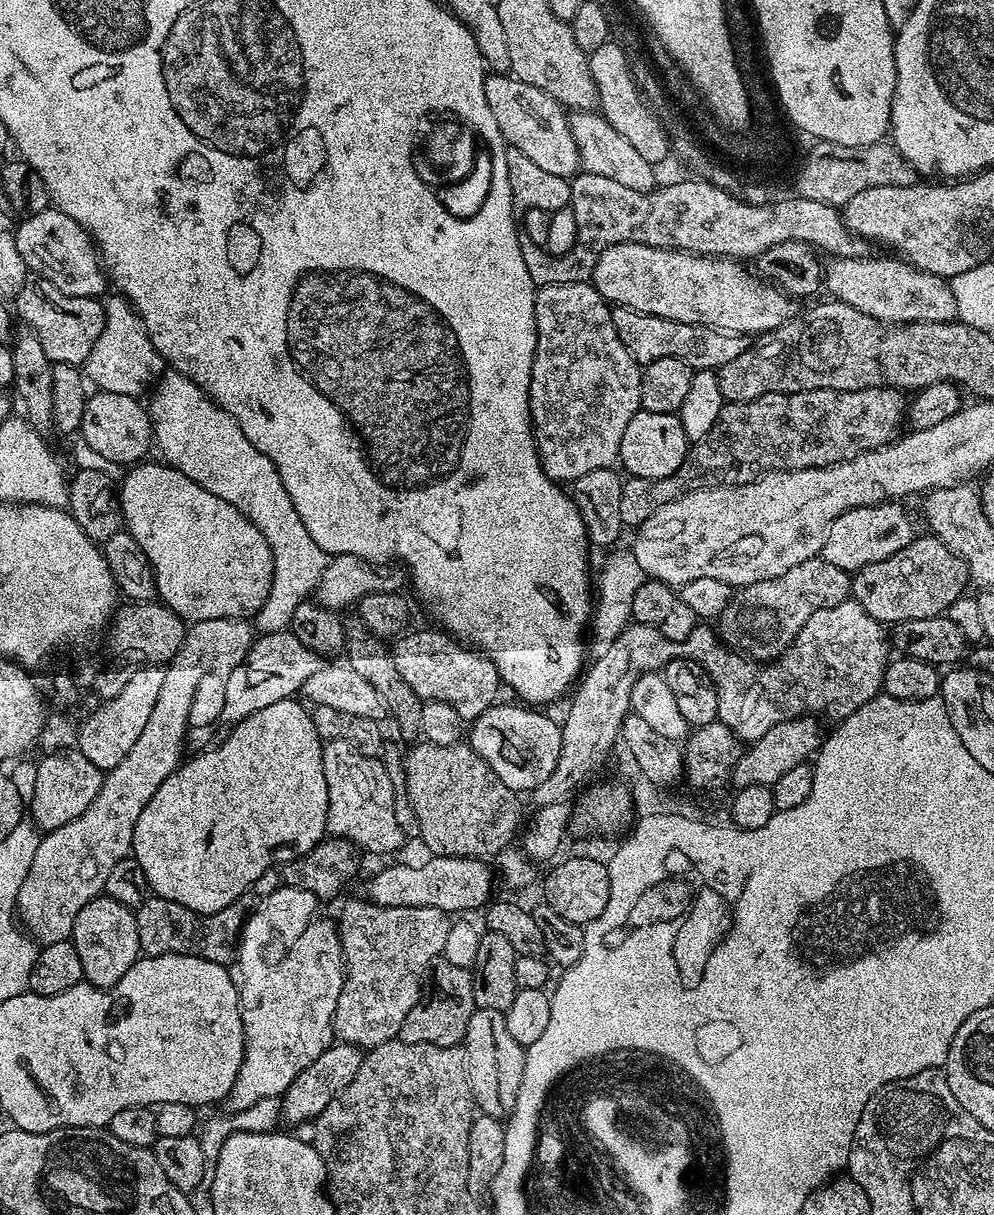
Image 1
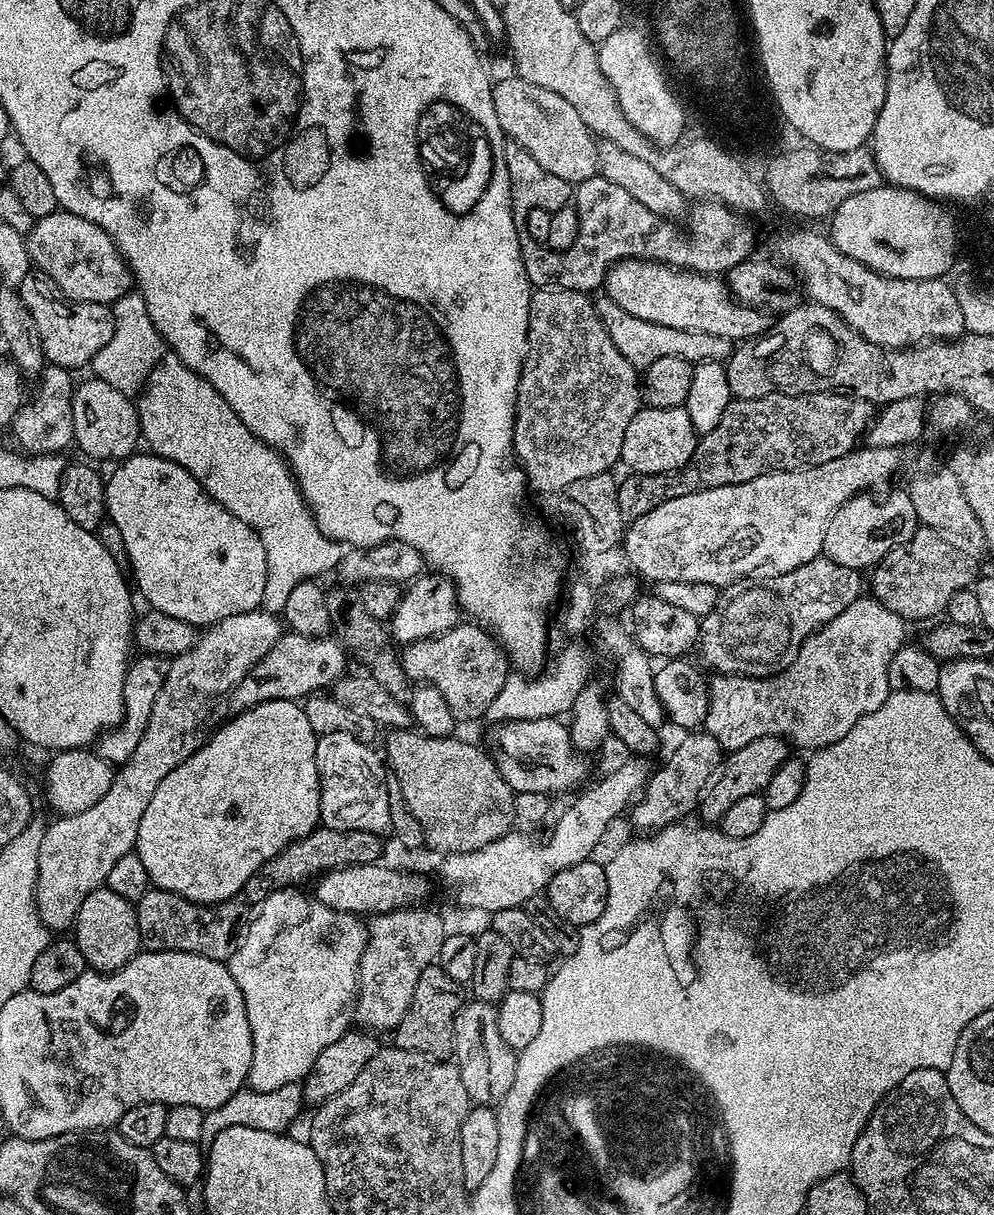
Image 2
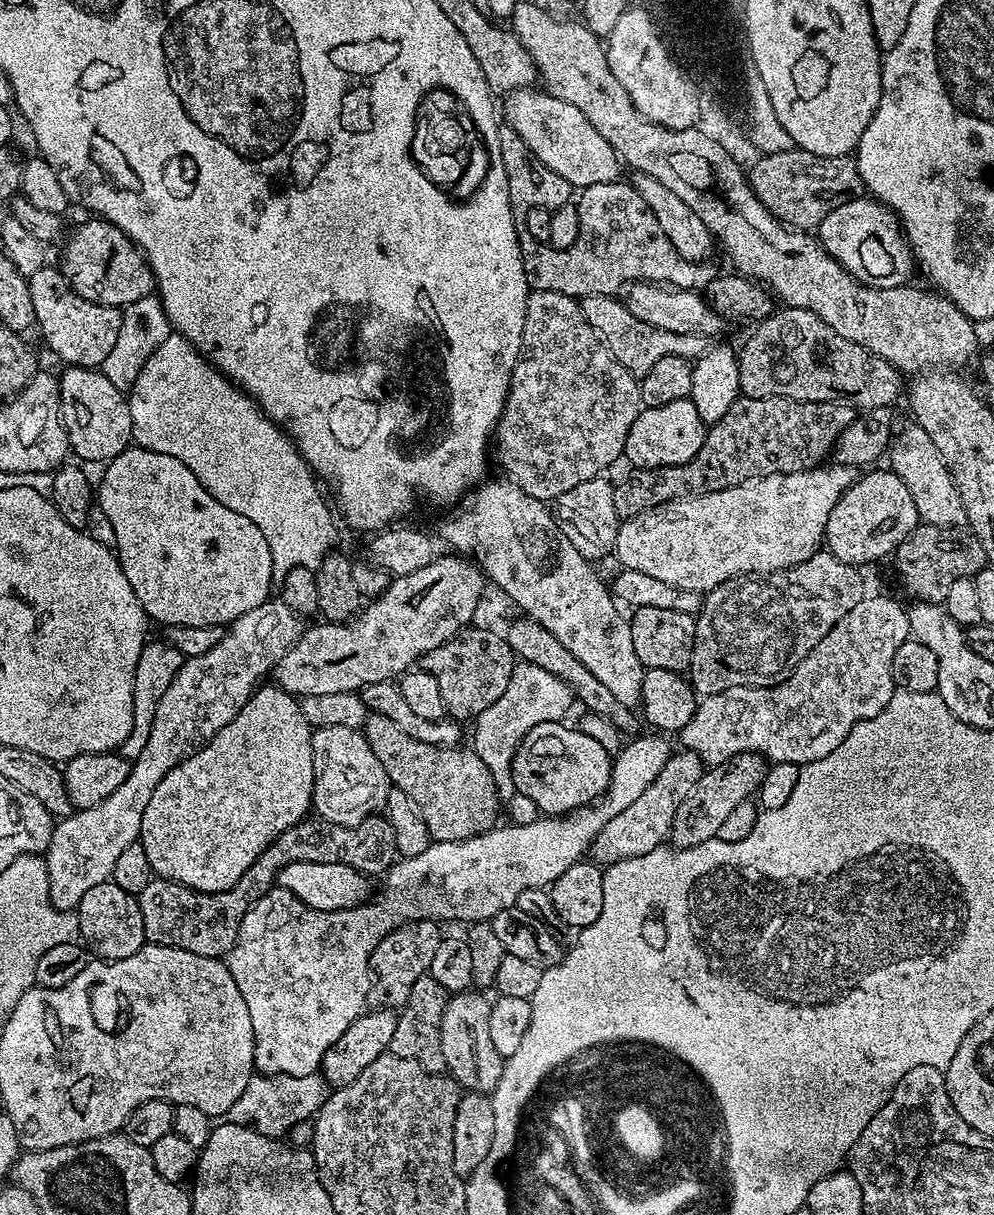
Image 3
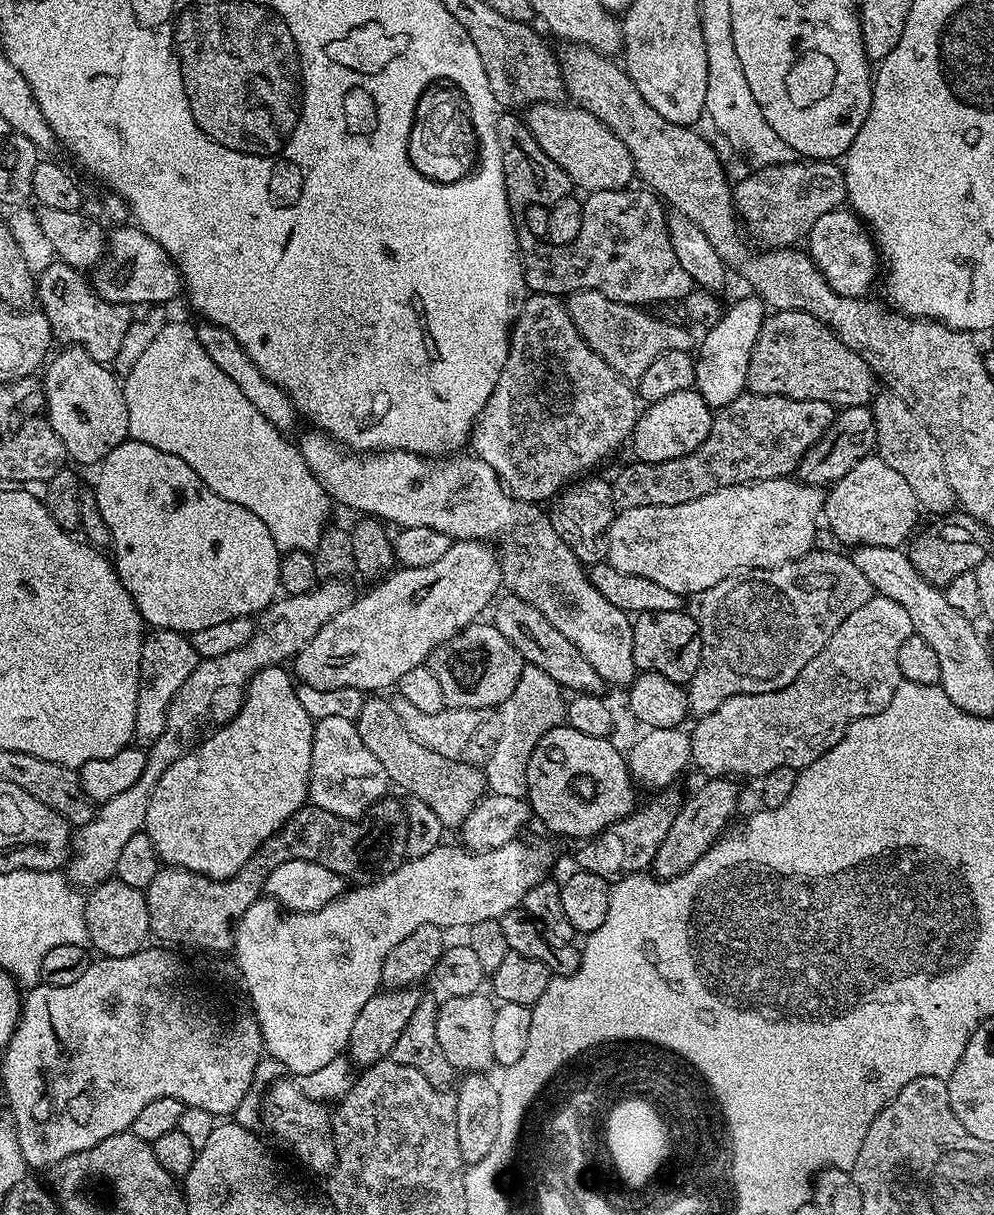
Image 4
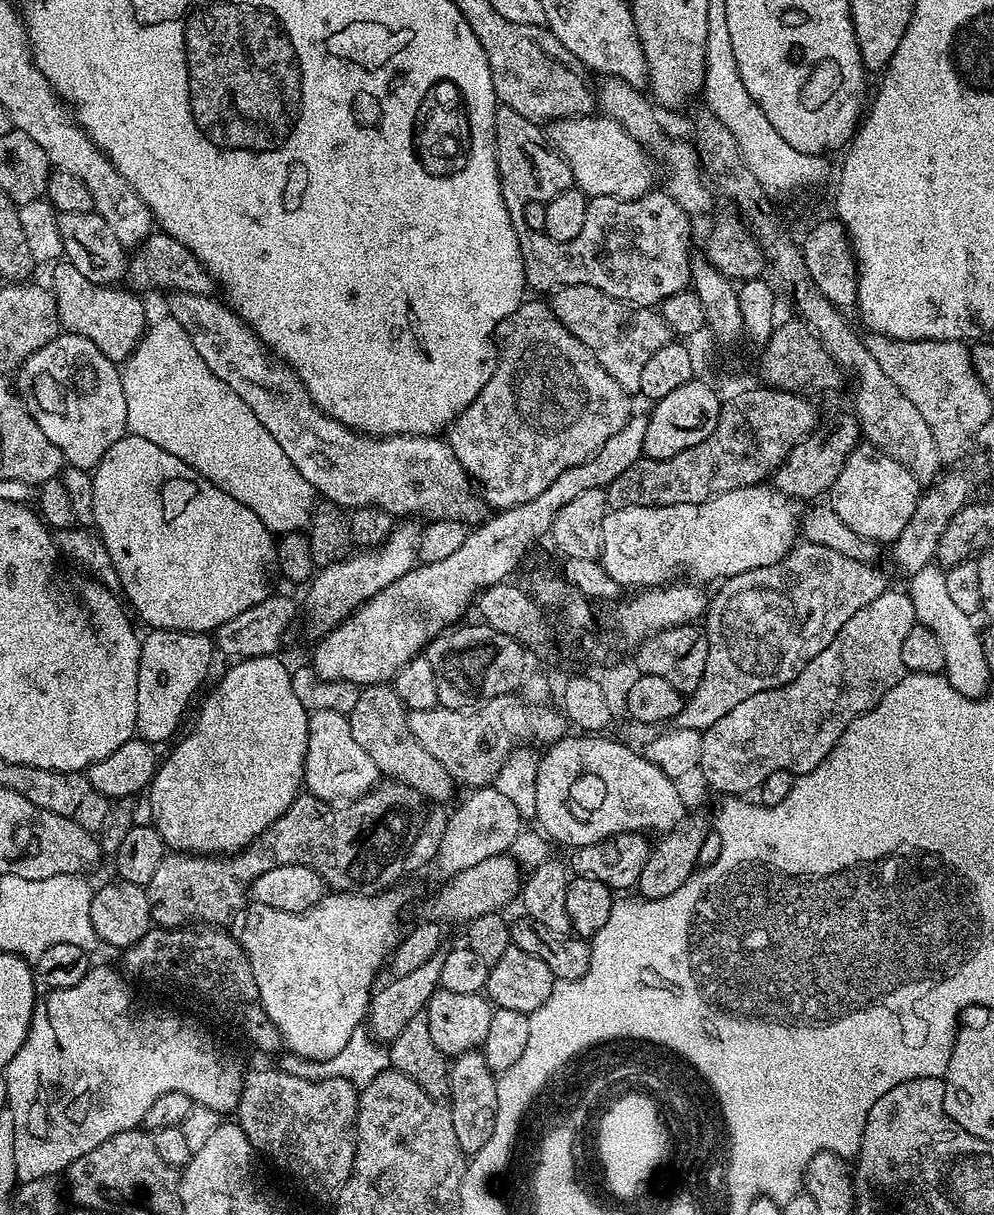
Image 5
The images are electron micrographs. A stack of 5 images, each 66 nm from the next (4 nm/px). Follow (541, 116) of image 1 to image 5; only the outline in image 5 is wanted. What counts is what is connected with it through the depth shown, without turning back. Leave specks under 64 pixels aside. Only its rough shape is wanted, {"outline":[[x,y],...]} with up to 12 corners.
{"outline":[[603,114],[551,121],[585,196],[653,191],[643,144]]}

